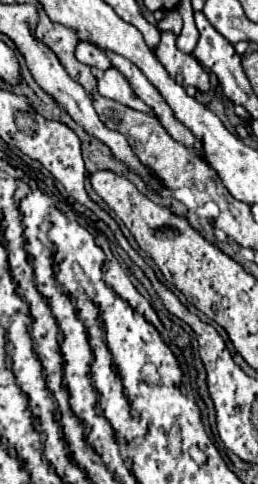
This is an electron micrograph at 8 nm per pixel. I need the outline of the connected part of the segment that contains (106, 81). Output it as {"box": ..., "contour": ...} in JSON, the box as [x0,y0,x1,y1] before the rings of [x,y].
{"box":[99,67,155,115],"contour":[[[109,67],[107,71],[103,71],[103,75],[99,77],[99,93],[107,99],[113,99],[121,105],[127,105],[135,111],[143,111],[143,113],[149,113],[149,115],[155,115],[153,109],[149,109],[149,105],[145,105],[131,89],[129,81],[115,69],[115,67]]]}

